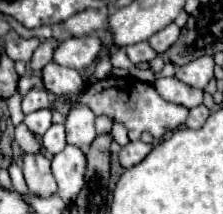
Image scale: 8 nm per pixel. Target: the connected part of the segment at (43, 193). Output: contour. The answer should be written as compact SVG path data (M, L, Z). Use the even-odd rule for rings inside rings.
M25 154L23 156L23 174L33 194L41 198L49 198L57 194L57 184L51 174L49 160L43 154Z

